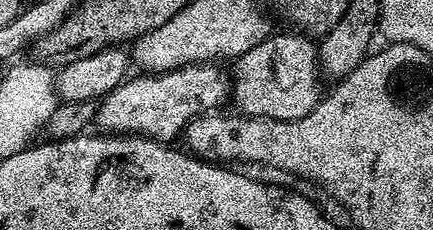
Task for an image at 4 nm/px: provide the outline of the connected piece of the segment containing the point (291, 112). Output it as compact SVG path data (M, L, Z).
M287 30L281 36L269 35L254 50L246 50L235 61L236 77L230 80L230 100L236 103L235 111L242 116L266 118L267 120L297 120L322 99L320 80L322 73L318 48L307 35Z

